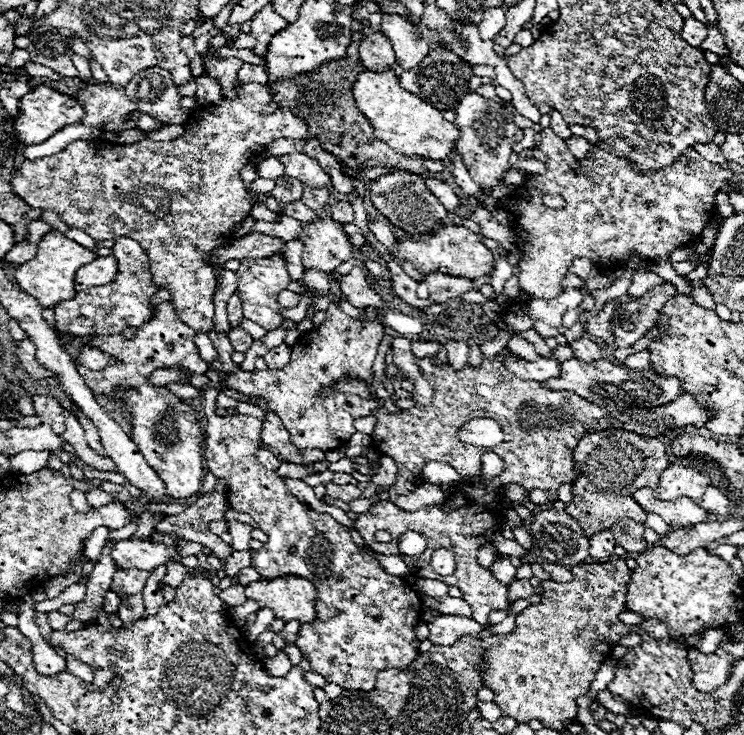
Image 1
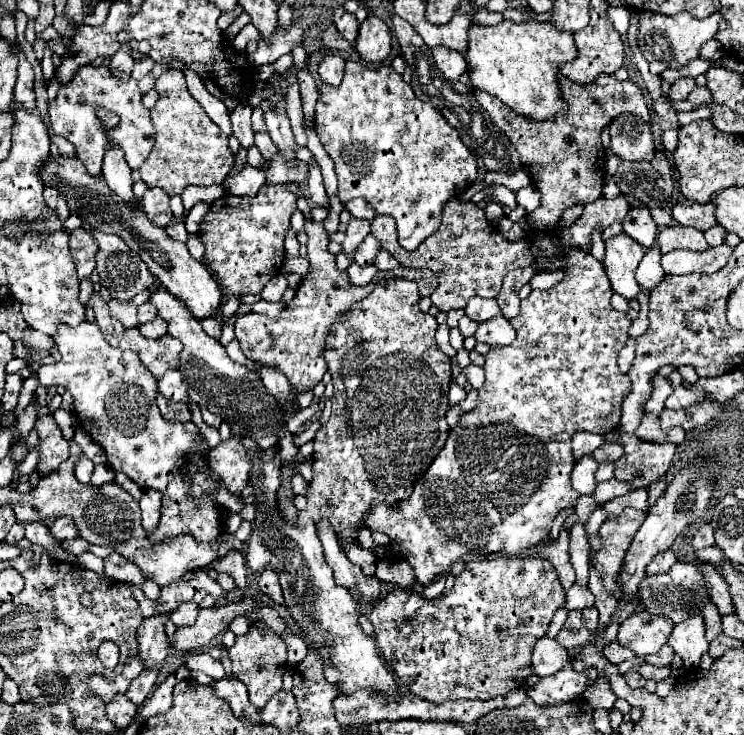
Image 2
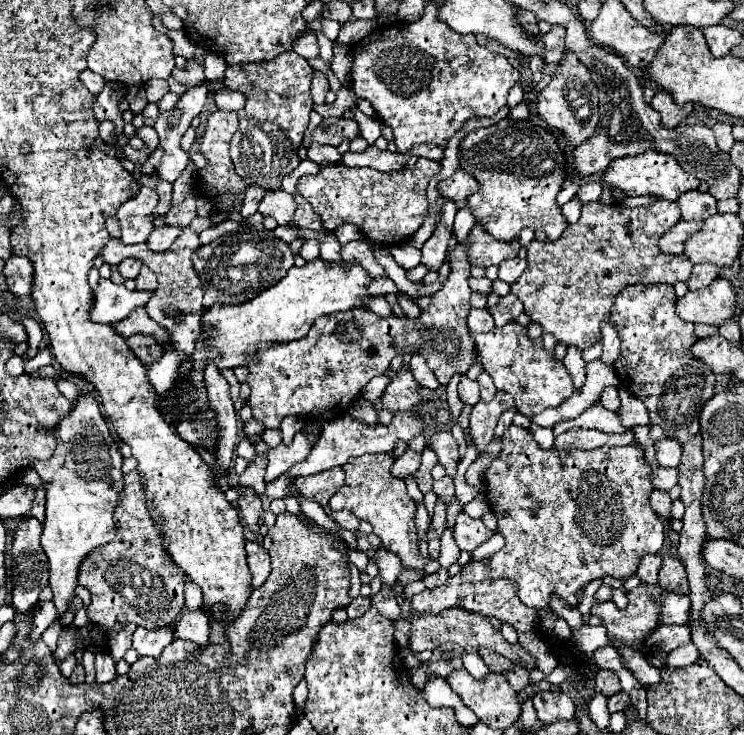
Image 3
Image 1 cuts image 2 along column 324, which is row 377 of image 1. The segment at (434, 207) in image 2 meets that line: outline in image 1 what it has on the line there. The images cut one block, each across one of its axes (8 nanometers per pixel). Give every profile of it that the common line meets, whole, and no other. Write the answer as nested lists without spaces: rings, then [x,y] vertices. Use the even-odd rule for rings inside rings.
[[[162,302],[154,308],[154,316],[150,318],[150,322],[138,326],[132,340],[126,340],[122,334],[78,336],[64,346],[74,362],[84,346],[98,346],[100,350],[106,350],[106,354],[114,354],[114,358],[118,358],[116,364],[106,366],[98,372],[92,372],[82,364],[76,364],[76,370],[84,376],[94,394],[114,400],[116,406],[120,406],[122,414],[132,420],[130,434],[134,444],[142,450],[146,462],[162,478],[166,492],[176,500],[188,500],[202,490],[206,474],[202,450],[204,432],[198,420],[198,410],[164,386],[154,386],[150,382],[150,374],[164,366],[184,366],[196,374],[204,374],[208,370],[208,364],[200,358],[194,336],[196,332],[176,316],[172,302]]]

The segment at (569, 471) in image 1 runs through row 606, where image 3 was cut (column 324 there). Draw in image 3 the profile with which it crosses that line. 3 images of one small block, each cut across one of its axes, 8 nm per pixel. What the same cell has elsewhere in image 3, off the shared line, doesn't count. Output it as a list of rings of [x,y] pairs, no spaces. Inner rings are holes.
[[[324,470],[322,474],[312,474],[306,478],[298,478],[294,488],[308,500],[316,500],[322,506],[328,506],[328,500],[334,492],[340,490],[344,480],[344,472],[338,470]]]

